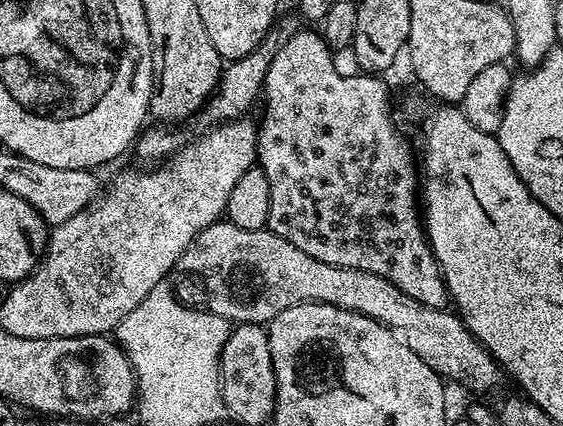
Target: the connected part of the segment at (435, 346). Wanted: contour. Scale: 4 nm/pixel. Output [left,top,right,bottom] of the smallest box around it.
[175,222,503,392]

